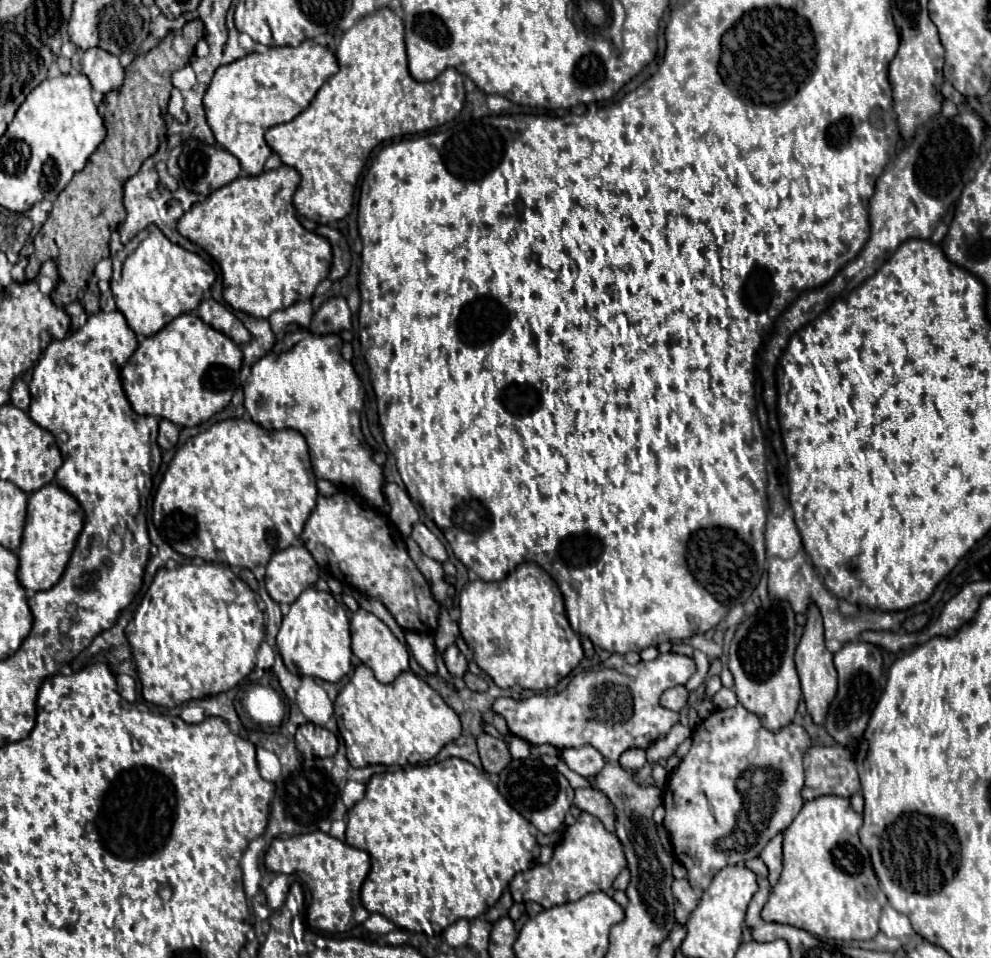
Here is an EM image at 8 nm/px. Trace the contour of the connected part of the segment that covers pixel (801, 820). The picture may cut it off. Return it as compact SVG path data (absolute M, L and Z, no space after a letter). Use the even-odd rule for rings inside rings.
M824 795L806 801L784 831L784 869L762 919L804 929L820 939L872 939L888 899L880 891L870 853L858 839L860 827L862 815L844 797Z

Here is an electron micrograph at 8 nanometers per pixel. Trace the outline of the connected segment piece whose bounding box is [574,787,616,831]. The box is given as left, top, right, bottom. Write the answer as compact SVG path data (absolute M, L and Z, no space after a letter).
M586 787L586 789L576 789L576 797L574 797L574 805L594 817L598 817L604 827L608 831L616 829L616 807L610 803L610 799L596 791L594 787Z

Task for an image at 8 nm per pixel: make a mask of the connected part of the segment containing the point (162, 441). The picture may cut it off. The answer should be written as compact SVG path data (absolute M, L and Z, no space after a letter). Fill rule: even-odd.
M160 419L160 431L158 431L158 445L162 449L174 449L178 443L178 435L180 435L180 427L176 427L172 421L168 419Z

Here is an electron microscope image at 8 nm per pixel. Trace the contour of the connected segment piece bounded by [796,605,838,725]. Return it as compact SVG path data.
M810 605L808 613L806 613L804 633L802 633L802 639L796 647L796 669L798 669L798 675L800 675L806 707L810 711L814 723L820 725L820 723L824 723L824 711L828 711L828 703L836 695L838 679L836 679L834 663L832 663L832 653L824 645L824 623L822 623L822 615L820 615L816 605Z

